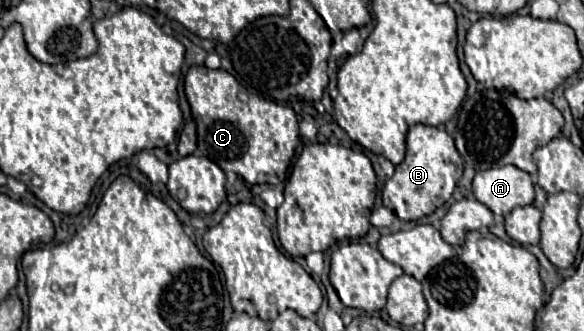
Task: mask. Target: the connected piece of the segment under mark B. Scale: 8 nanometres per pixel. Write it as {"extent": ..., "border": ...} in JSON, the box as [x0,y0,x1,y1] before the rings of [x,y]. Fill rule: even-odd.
{"extent":[382,124,462,220],"border":[[[414,124],[406,137],[406,158],[396,166],[394,176],[382,189],[382,203],[394,210],[402,220],[418,220],[440,208],[454,192],[462,176],[462,158],[454,146],[454,138],[440,128]]]}

